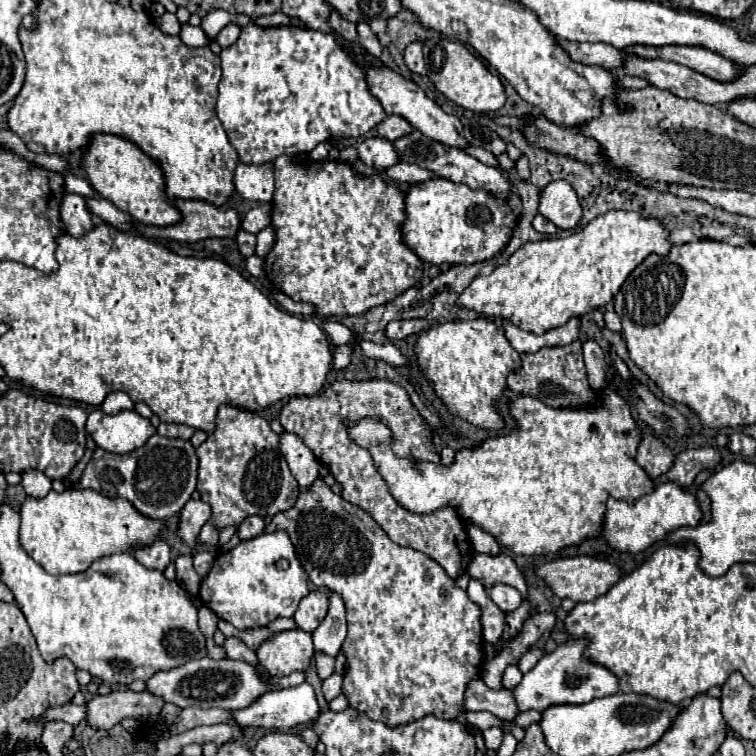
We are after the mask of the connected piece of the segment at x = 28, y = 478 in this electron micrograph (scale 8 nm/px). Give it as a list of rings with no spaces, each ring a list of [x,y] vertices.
[[[28,470],[28,472],[24,472],[22,474],[22,486],[24,486],[26,494],[34,496],[34,498],[42,498],[52,488],[50,478],[46,474],[42,474],[40,470]]]

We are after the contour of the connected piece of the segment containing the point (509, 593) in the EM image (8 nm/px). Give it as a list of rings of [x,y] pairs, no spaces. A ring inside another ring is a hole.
[[[492,584],[486,588],[486,594],[490,596],[490,600],[502,610],[502,612],[512,612],[520,606],[522,596],[516,588],[508,586],[508,584]]]

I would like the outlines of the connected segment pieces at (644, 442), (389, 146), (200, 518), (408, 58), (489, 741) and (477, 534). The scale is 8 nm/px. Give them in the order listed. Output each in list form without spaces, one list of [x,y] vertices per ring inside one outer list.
[[[642,432],[636,462],[644,468],[644,472],[650,478],[658,478],[660,474],[668,472],[668,468],[672,466],[674,452],[660,438],[656,438],[654,434]]]
[[[370,136],[370,138],[362,140],[358,144],[358,156],[364,164],[368,164],[376,170],[386,170],[402,160],[400,154],[396,152],[394,144],[380,136]]]
[[[190,500],[186,502],[186,506],[180,512],[180,522],[178,522],[178,536],[188,544],[194,546],[200,528],[208,522],[212,514],[212,508],[202,502],[202,500]]]
[[[412,42],[412,44],[406,46],[404,62],[412,72],[416,72],[420,76],[426,74],[426,64],[424,64],[424,58],[422,58],[422,42]]]
[[[488,728],[482,732],[484,736],[484,742],[486,742],[486,748],[490,750],[498,750],[500,744],[502,744],[502,738],[504,738],[504,730],[502,728]]]
[[[468,526],[468,536],[470,536],[470,540],[472,540],[476,552],[490,554],[490,556],[500,554],[498,542],[496,542],[490,534],[486,534],[482,528],[478,528],[478,526]]]

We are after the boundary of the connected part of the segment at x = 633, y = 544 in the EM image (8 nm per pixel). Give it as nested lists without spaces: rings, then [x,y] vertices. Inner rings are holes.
[[[664,482],[654,488],[654,492],[638,498],[634,504],[626,500],[606,500],[606,514],[602,522],[602,538],[608,546],[618,552],[642,552],[650,544],[664,540],[664,536],[682,526],[696,526],[702,520],[702,510],[692,492],[684,492],[682,486],[674,482]]]

